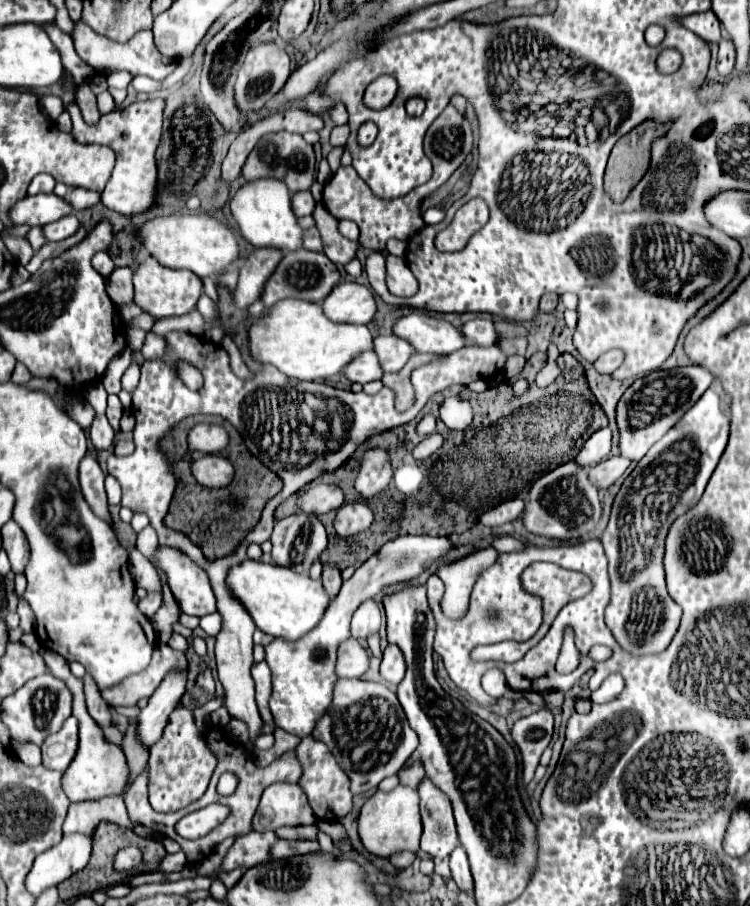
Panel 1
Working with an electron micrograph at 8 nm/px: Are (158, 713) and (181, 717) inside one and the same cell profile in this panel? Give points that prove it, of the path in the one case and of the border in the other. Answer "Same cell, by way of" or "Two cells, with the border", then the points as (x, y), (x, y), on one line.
Two cells, with the border (149, 751), (162, 738), (165, 727), (168, 725), (170, 714), (176, 707)

